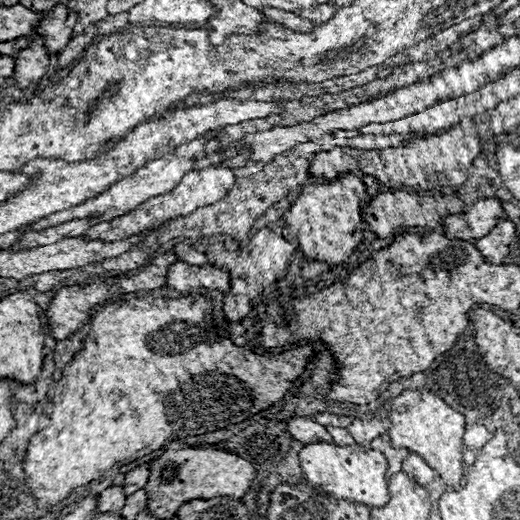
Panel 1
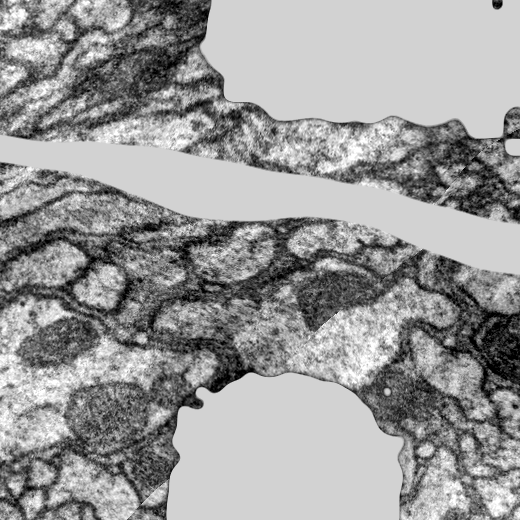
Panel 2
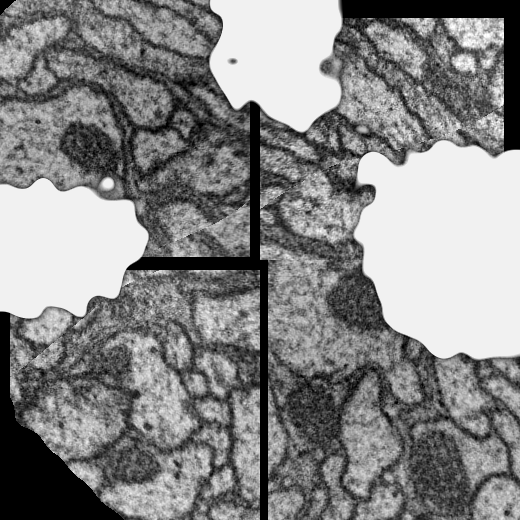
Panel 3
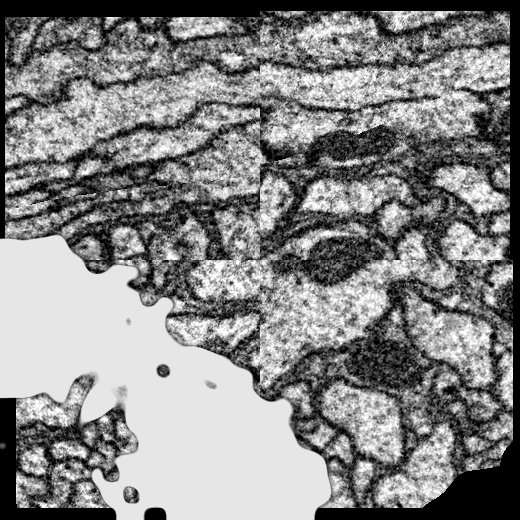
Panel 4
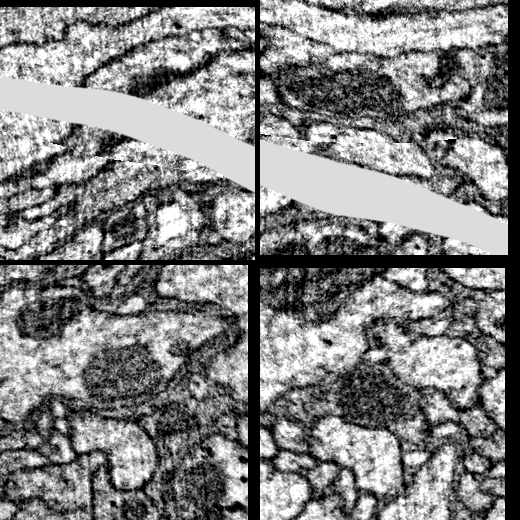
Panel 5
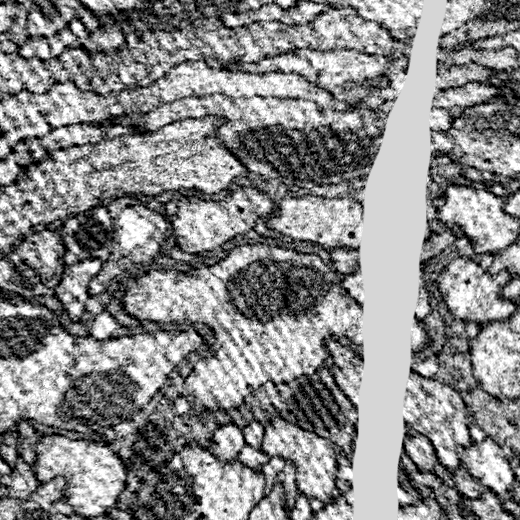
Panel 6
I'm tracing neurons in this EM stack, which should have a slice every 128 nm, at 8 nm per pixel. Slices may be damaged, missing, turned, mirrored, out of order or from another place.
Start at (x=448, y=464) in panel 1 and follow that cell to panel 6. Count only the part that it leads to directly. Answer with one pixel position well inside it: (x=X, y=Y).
(x=313, y=458)

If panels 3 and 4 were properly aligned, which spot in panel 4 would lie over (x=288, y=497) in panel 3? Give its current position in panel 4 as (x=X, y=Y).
(x=439, y=434)

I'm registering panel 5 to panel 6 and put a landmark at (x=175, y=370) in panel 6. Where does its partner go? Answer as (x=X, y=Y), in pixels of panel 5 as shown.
(x=189, y=353)

